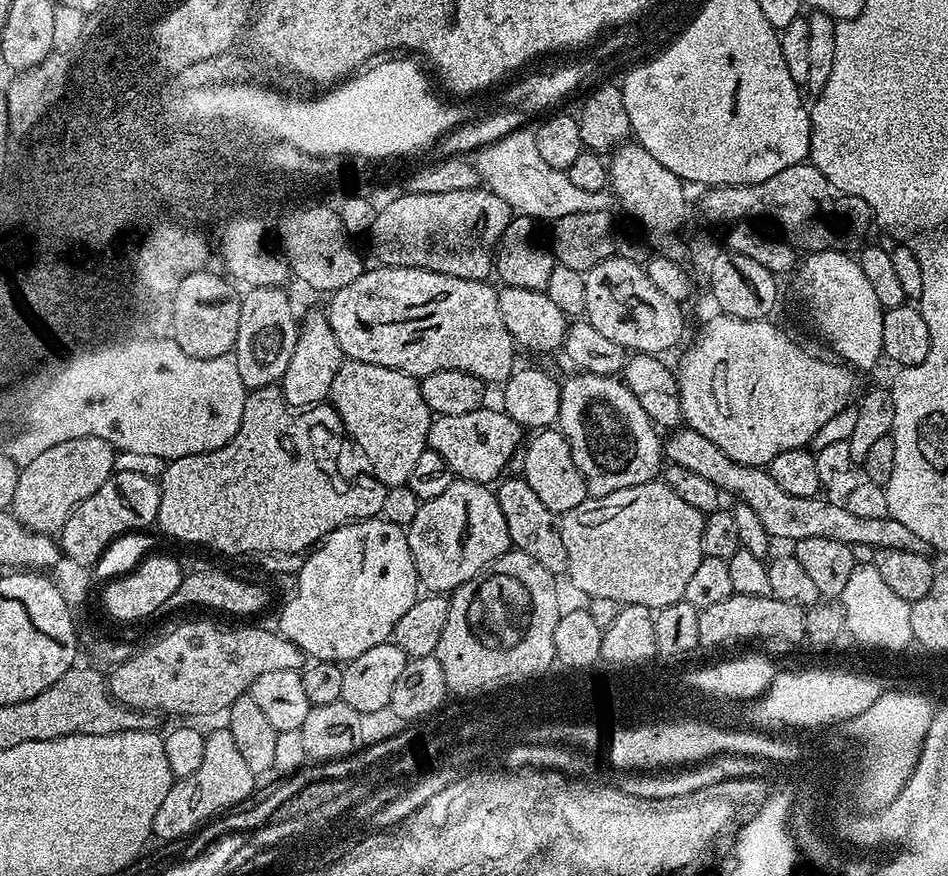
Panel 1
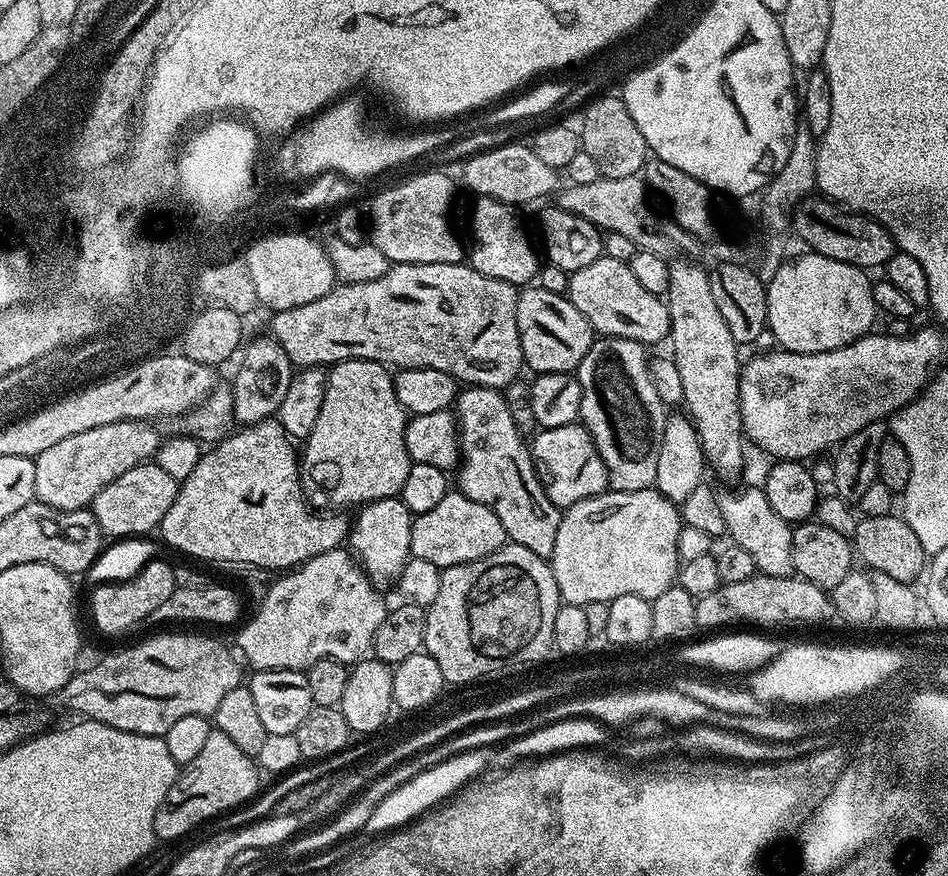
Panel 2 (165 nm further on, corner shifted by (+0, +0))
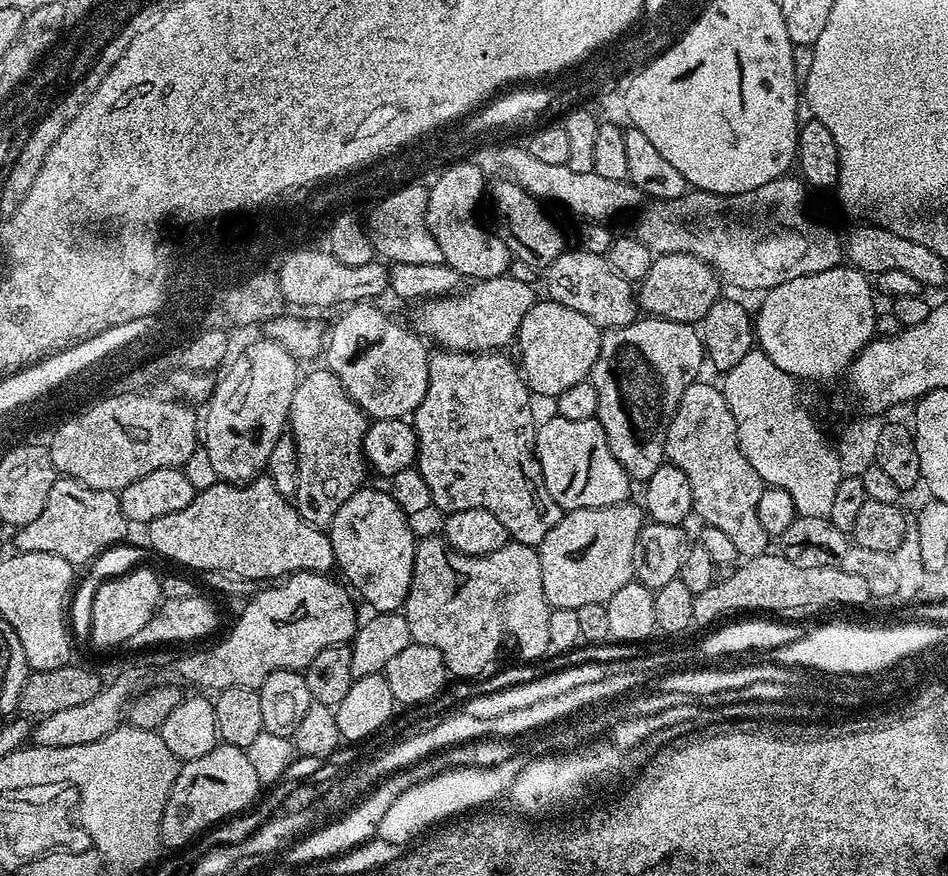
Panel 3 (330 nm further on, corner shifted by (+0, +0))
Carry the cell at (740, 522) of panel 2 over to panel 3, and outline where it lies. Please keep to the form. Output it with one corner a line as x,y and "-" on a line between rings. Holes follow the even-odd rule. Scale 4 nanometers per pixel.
697,382
686,386
676,407
676,413
672,416
670,426
666,430
664,454
667,463
678,466
678,470
682,470
686,478
690,478
690,494
694,494
692,511
697,517
701,516
704,524
723,530
730,538
730,542
738,546
741,557
762,556
769,551
770,538
766,530
762,530
762,522
758,522
758,498
762,498
766,485
763,478
742,454
734,416
721,389
715,383
712,385

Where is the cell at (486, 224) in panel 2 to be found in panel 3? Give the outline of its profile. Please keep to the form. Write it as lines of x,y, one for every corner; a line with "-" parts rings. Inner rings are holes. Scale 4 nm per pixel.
451,163
445,168
445,172
430,184
428,191
428,229
438,242
445,263
461,278
472,282
493,280
505,275
514,259
509,245
503,239
500,241
494,233
487,232
476,221
476,207
480,199
486,196
485,169
476,165
454,166

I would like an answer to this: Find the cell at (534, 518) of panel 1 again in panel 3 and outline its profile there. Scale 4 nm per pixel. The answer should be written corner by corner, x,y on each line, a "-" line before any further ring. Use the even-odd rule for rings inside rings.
436,350
429,355
426,394
410,416
416,430
414,467
426,478
426,486
430,486
435,511
447,514
467,508
490,510
490,514
506,526
515,543
539,546
542,538
560,521
562,510
558,502
550,498
550,490
546,490
536,457
538,420
532,417
533,397
521,369
513,361
512,364
499,351
473,354

